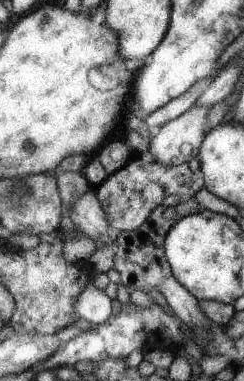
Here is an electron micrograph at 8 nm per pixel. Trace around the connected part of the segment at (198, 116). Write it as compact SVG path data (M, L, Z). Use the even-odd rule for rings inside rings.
M192 105L184 114L166 123L150 142L150 152L156 161L179 165L198 158L205 140L206 116L211 108Z

